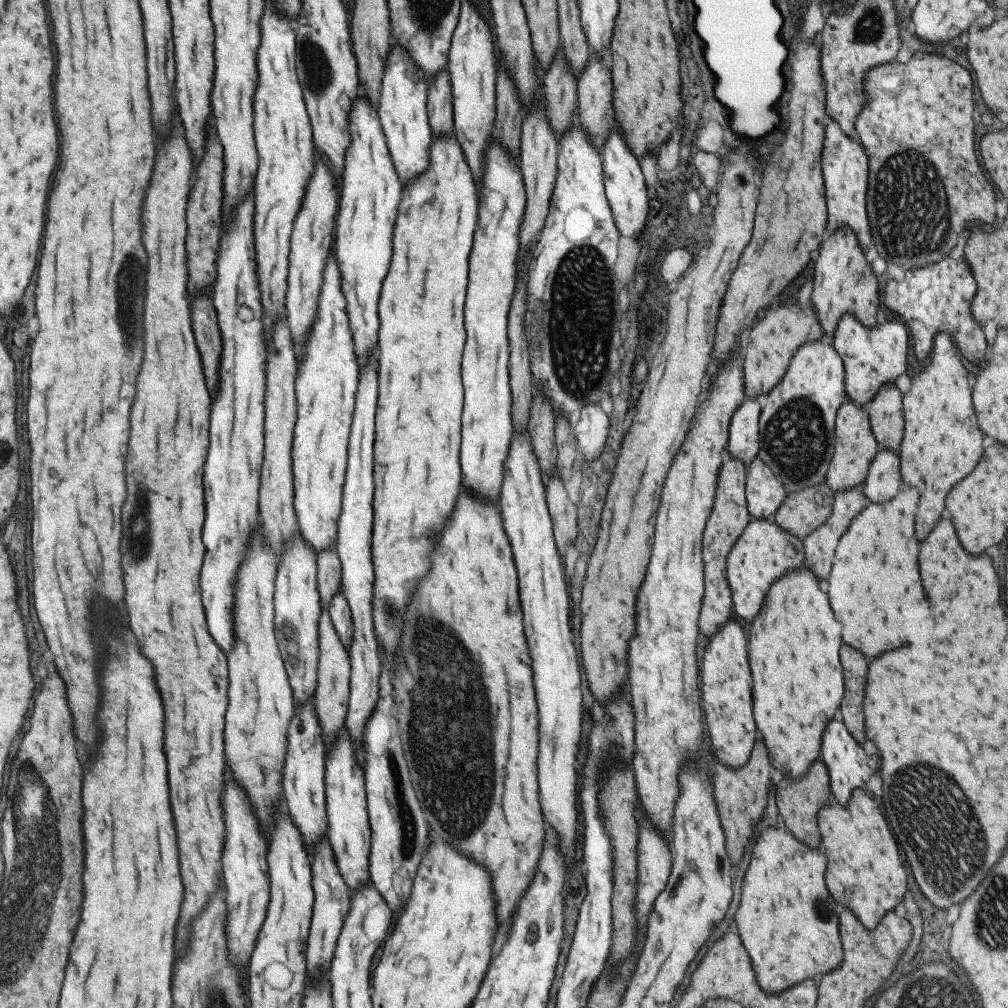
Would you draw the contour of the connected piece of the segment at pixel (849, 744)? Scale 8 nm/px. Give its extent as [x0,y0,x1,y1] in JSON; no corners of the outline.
[819,722,877,809]

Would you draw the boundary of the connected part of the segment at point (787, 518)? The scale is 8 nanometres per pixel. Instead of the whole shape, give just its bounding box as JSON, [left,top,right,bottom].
[771,484,834,540]

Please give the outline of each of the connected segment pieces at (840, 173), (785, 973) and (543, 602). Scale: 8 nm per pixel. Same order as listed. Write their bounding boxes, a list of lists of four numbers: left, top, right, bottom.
[[820,120,872,255],[735,827,841,994],[499,432,581,858]]

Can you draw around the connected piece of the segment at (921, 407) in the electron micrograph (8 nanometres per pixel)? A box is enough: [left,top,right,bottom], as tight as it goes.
[899,333,983,542]

